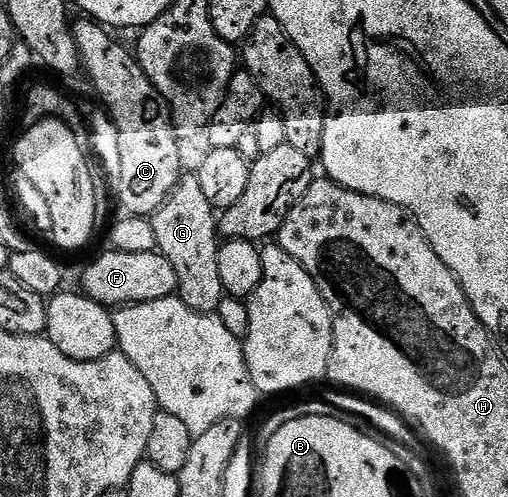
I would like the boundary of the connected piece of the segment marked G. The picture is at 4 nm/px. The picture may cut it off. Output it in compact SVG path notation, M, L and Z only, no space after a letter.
M185 172L181 176L175 191L160 204L150 220L158 239L159 253L170 259L174 275L178 275L180 300L194 311L215 314L226 296L218 272L218 251L222 238L218 232L218 210L212 206L210 199L206 199L195 172Z

